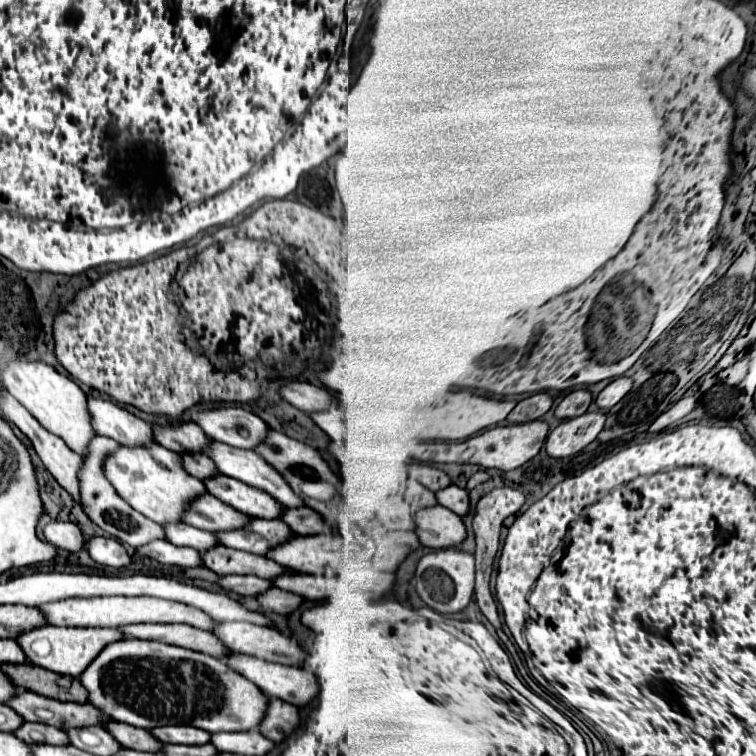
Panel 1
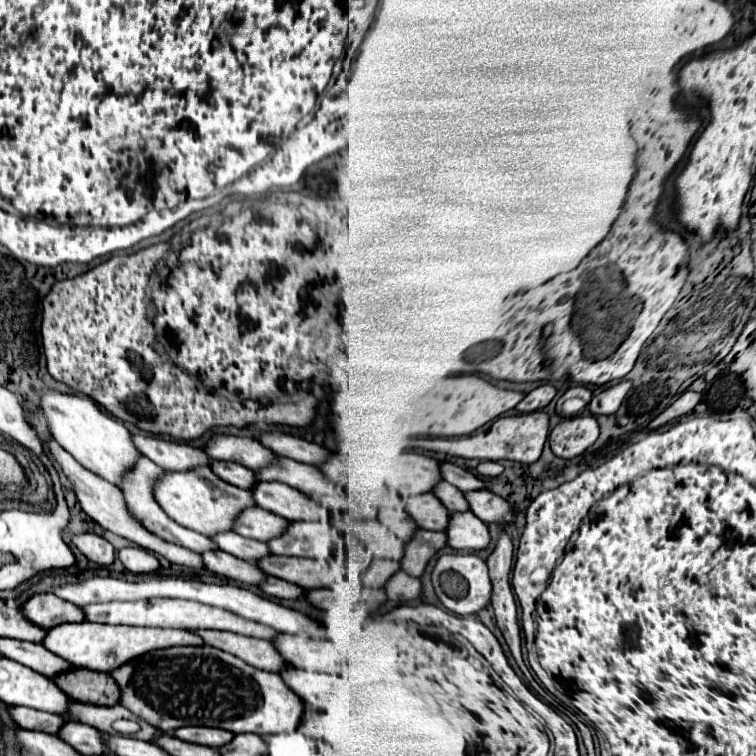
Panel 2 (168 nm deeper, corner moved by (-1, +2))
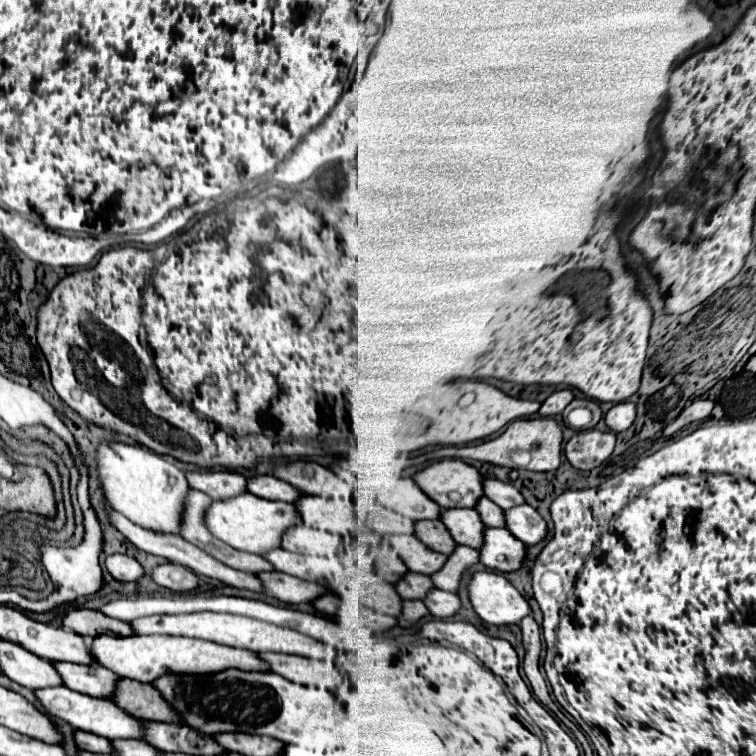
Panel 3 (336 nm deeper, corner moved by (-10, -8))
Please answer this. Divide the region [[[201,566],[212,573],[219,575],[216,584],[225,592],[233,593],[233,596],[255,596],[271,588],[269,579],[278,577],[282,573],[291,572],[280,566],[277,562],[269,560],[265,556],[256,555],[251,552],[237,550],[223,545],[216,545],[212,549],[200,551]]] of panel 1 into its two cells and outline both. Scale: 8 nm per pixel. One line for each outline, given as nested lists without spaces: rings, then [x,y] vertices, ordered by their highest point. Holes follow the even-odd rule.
[[[223,545],[200,551],[200,554],[201,566],[219,576],[254,575],[262,579],[271,579],[291,572],[265,556]]]
[[[222,575],[218,577],[216,584],[225,592],[233,593],[233,596],[255,596],[271,588],[269,579],[262,579],[254,575]]]

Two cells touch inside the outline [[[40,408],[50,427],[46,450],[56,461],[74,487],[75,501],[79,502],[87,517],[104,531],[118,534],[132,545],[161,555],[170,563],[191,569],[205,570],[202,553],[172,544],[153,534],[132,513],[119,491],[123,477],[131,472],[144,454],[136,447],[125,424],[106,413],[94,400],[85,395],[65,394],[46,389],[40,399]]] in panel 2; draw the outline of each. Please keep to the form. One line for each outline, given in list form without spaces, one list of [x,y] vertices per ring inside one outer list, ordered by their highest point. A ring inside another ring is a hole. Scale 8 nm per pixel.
[[[46,389],[40,399],[40,408],[50,427],[50,438],[54,439],[80,466],[103,477],[103,480],[121,486],[123,477],[131,472],[144,454],[136,447],[125,424],[106,413],[94,400],[85,395],[65,394]]]
[[[49,437],[45,442],[47,452],[50,453],[51,457],[56,461],[58,468],[62,469],[62,472],[65,473],[68,480],[73,484],[75,501],[79,502],[83,512],[87,514],[87,517],[92,518],[101,530],[108,530],[113,532],[113,534],[118,534],[118,536],[130,541],[132,545],[152,551],[156,555],[161,555],[172,564],[201,571],[205,570],[202,553],[194,552],[194,550],[184,548],[179,546],[179,544],[172,544],[147,530],[140,519],[128,508],[128,504],[125,503],[124,496],[118,487],[114,486],[114,484],[109,484],[109,482],[103,480],[103,477],[96,476],[95,473],[89,472],[89,470],[80,466],[79,462],[61,447],[56,440]]]

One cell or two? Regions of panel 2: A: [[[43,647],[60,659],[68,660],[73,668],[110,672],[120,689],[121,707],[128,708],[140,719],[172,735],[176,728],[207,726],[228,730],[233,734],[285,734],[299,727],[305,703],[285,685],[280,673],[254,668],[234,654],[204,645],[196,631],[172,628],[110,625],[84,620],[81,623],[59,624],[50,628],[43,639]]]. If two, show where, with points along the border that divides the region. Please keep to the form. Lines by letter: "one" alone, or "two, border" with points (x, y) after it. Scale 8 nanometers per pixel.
A: two, border (203, 645), (153, 649), (142, 655), (135, 656), (126, 663), (109, 671)

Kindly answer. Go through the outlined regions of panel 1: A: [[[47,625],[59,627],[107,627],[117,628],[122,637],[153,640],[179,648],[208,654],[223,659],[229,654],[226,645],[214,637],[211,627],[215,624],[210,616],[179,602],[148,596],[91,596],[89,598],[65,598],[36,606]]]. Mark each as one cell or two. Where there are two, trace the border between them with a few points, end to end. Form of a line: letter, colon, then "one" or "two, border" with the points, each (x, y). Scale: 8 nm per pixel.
A: two, border (116, 627), (140, 622), (180, 622), (210, 631)

